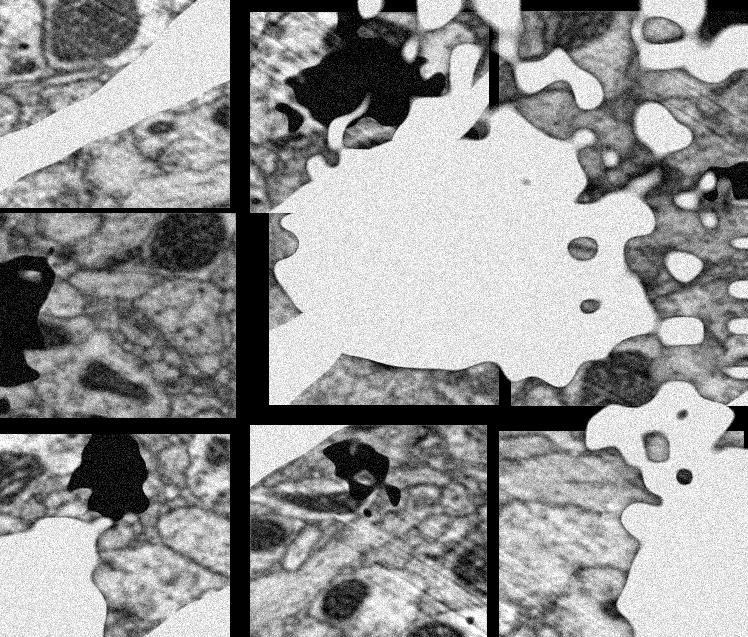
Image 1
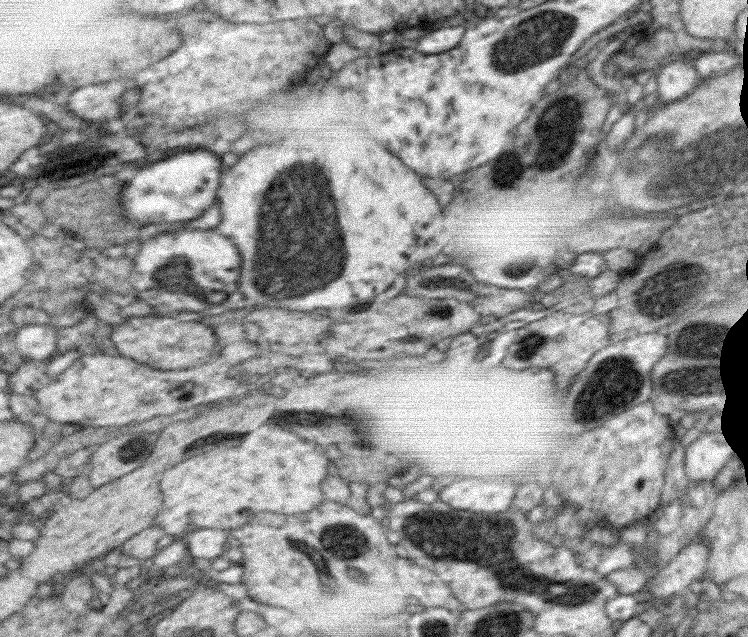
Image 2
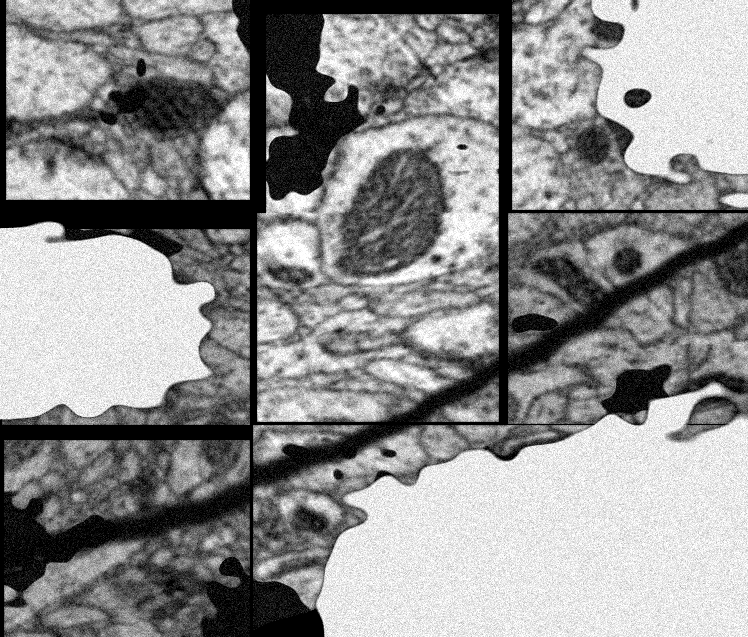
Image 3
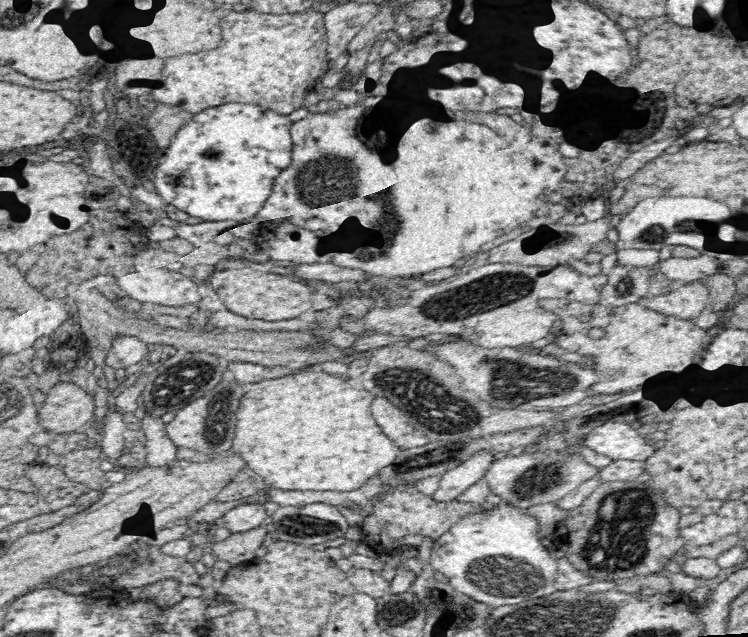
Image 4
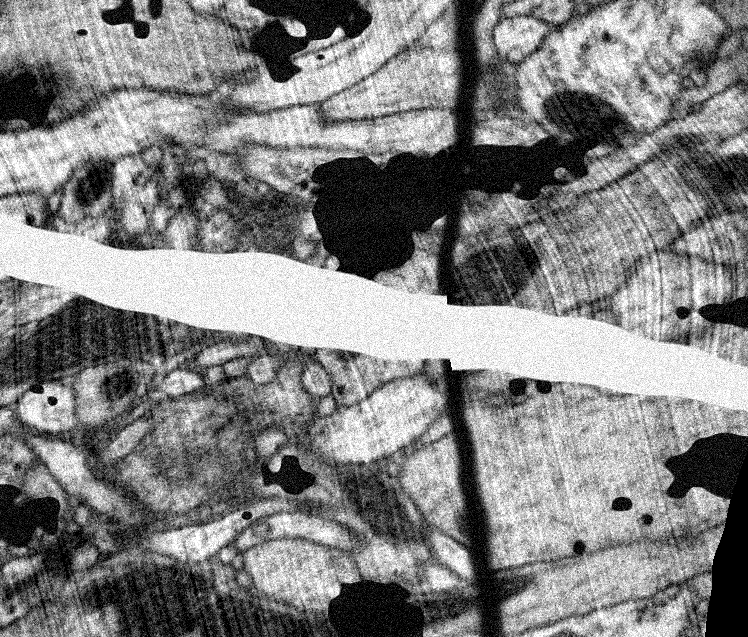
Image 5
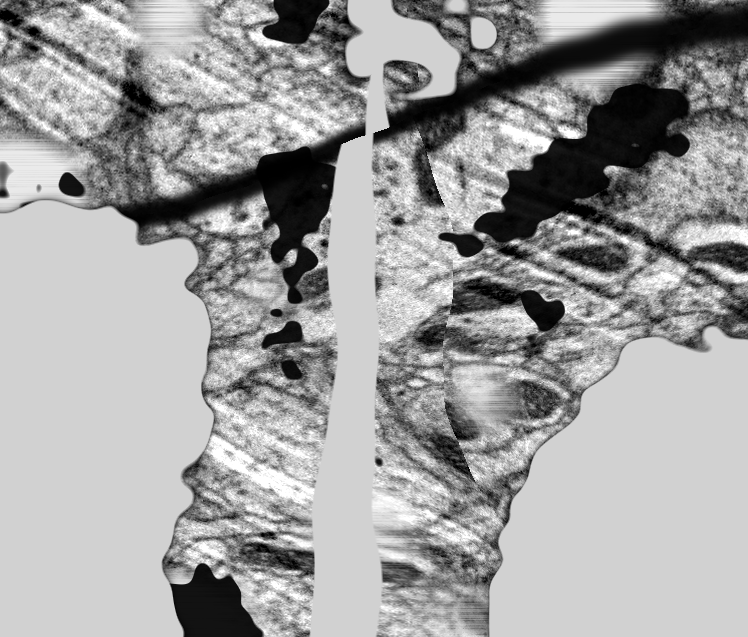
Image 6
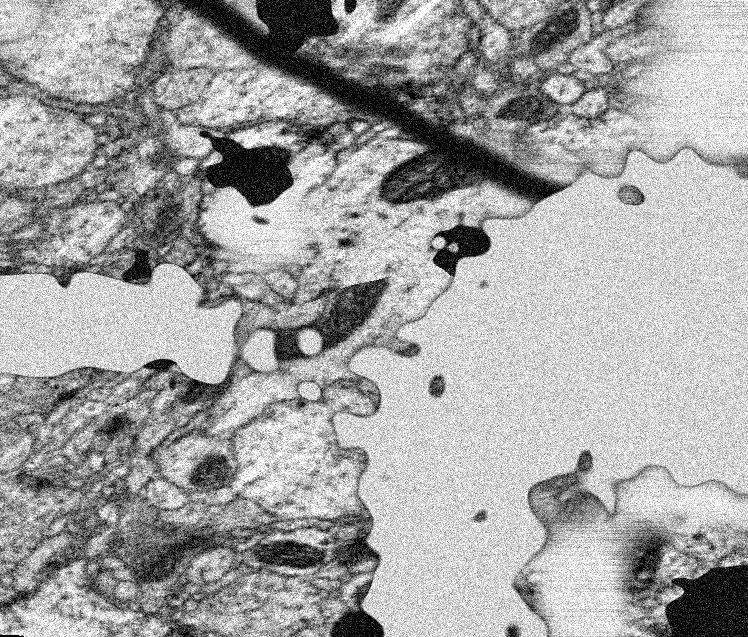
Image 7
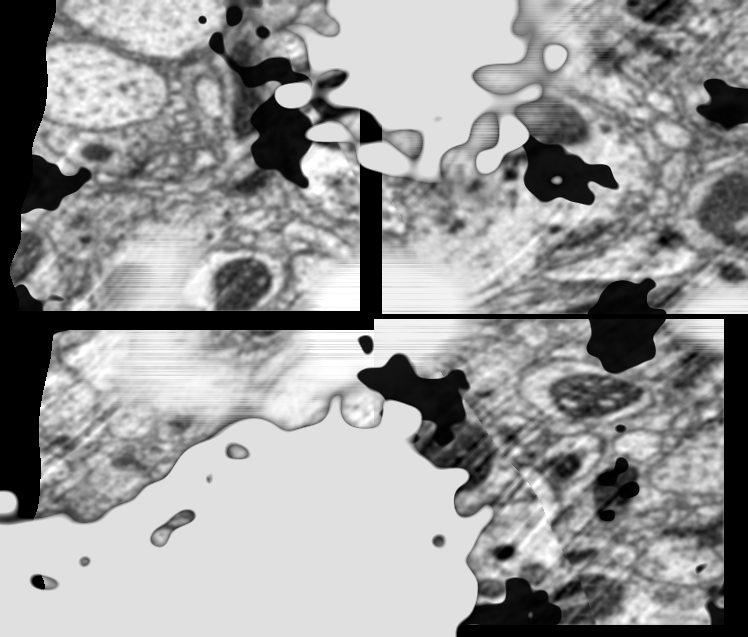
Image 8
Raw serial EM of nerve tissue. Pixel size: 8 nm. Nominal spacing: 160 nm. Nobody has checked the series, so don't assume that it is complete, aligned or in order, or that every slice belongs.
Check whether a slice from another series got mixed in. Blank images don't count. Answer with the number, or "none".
5

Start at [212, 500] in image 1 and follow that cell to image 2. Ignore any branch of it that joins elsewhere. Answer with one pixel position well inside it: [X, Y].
[193, 273]

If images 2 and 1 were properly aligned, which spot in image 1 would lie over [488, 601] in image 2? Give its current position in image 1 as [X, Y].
[78, 395]

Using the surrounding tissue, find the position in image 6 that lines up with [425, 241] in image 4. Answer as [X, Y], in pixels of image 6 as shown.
[425, 280]

